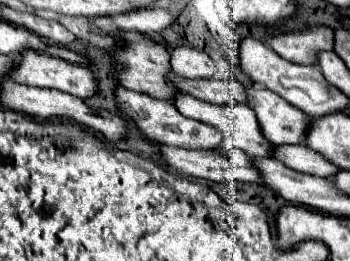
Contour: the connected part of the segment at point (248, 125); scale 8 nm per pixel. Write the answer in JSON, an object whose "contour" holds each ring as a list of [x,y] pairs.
{"contour":[[[175,94],[173,100],[175,100],[175,108],[183,116],[199,120],[199,122],[205,122],[205,124],[213,126],[215,130],[219,130],[223,134],[223,144],[225,146],[237,146],[243,152],[255,154],[255,156],[269,156],[273,144],[267,142],[265,136],[261,134],[261,128],[257,124],[255,112],[251,108],[247,108],[247,104],[221,104],[221,106],[217,106],[217,104],[209,104],[209,102],[197,100],[193,96],[187,96],[187,94]]]}

